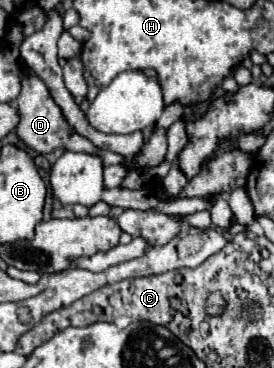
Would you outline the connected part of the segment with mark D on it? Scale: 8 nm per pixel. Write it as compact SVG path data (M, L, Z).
M26 72L24 78L22 78L22 92L16 100L16 108L18 108L18 116L20 116L20 122L16 126L16 134L18 138L28 146L32 148L36 154L48 154L60 146L64 146L66 150L72 150L72 152L86 152L86 154L94 154L94 156L100 156L102 164L104 166L110 166L110 164L120 164L122 162L122 156L120 154L114 154L109 150L100 150L96 148L90 140L82 138L80 134L76 134L66 118L62 116L62 110L58 108L58 104L52 100L46 84L34 74L34 72Z

